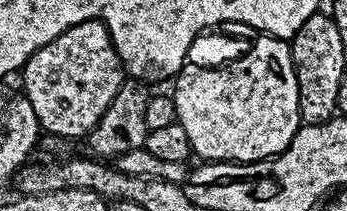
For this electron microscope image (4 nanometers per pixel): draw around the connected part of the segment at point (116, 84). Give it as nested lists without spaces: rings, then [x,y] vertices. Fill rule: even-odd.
[[[98,19],[82,21],[38,48],[24,62],[23,75],[22,94],[34,105],[41,128],[61,140],[83,140],[91,133],[126,81],[124,64],[114,49],[108,26]]]

